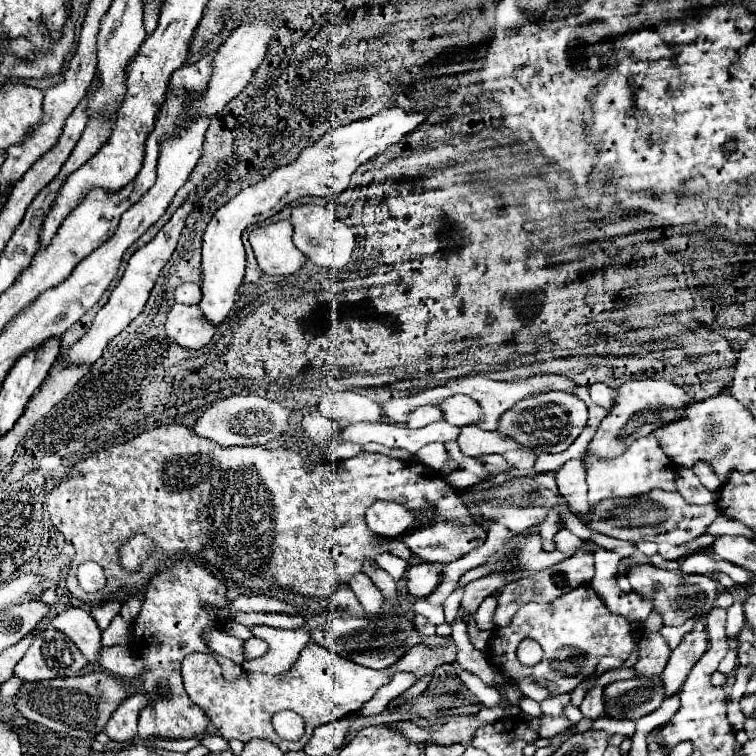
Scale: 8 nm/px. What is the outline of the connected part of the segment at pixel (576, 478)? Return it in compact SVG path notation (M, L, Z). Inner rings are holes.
M572 459L560 467L556 473L556 483L560 493L566 497L570 509L576 513L576 517L590 527L588 523L588 513L590 505L586 501L586 471L580 459Z

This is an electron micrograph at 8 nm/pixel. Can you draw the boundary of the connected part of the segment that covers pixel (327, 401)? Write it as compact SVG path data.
M334 391L326 393L318 405L320 413L330 419L338 421L344 419L348 423L360 423L360 421L370 421L370 423L380 423L386 421L386 415L378 403L372 399L352 393L352 391Z

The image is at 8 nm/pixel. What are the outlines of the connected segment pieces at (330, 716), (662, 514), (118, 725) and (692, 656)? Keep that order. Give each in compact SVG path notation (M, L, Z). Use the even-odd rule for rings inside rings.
M310 641L302 649L298 663L294 663L286 673L280 675L244 671L234 681L227 681L220 675L220 666L211 655L192 653L182 661L182 677L188 695L208 713L220 735L244 743L256 737L268 739L280 745L282 751L302 749L318 725L342 719L358 711L366 701L374 697L374 693L382 685L390 681L386 671L366 669L356 665L354 661L324 661L324 647L316 645L314 641ZM284 709L300 713L306 723L306 731L298 741L280 739L272 727L272 715Z
M654 491L650 495L630 497L630 499L604 499L596 507L592 507L592 527L598 533L604 533L614 539L624 541L656 541L656 543L674 543L684 545L696 537L700 537L706 527L716 519L718 507L716 503L696 507L688 505L680 493L668 493L668 491Z
M134 693L132 697L128 697L112 713L112 717L104 729L106 735L118 743L132 743L136 737L136 725L138 725L140 711L146 707L146 703L152 703L152 701L144 693Z
M696 617L694 629L682 637L680 645L672 651L668 665L662 673L662 685L664 685L666 697L676 695L676 691L686 681L690 669L696 665L696 661L704 655L706 649L708 649L708 631L706 631L704 619Z

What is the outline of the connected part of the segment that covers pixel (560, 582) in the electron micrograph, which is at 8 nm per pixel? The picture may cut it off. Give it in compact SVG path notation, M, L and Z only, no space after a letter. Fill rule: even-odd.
M585 541L584 547L578 549L578 553L572 555L572 557L568 557L566 561L556 563L556 565L552 565L552 567L540 571L540 573L534 573L534 575L528 575L528 577L522 577L518 581L512 581L512 583L504 585L504 589L498 595L498 607L496 607L496 615L494 615L496 627L508 625L512 621L514 613L522 605L526 605L530 601L534 601L534 603L548 603L548 601L554 601L556 597L568 593L570 589L574 589L578 585L590 583L592 577L594 577L594 553L592 553L592 549L595 546L596 544L594 542Z

